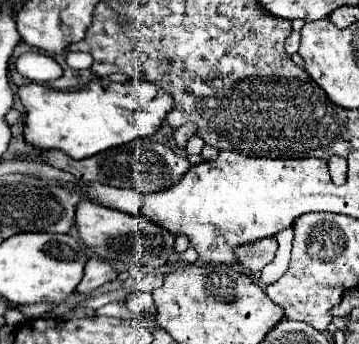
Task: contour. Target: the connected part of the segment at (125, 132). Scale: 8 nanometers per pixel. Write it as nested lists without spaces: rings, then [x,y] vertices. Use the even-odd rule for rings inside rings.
[[[95,79],[85,87],[89,89],[55,91],[41,83],[19,87],[17,95],[25,105],[27,143],[35,149],[61,149],[73,159],[85,159],[139,137],[155,135],[167,113],[173,111],[173,97],[149,81],[111,83],[109,79]]]

